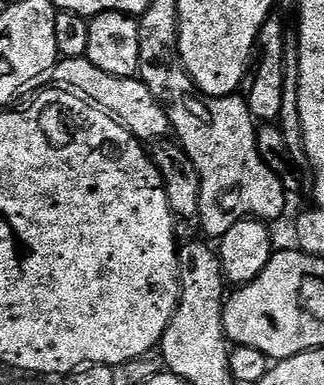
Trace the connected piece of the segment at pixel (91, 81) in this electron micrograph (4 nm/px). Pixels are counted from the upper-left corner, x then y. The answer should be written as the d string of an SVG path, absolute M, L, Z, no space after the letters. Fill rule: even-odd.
M79 57L57 60L51 73L47 74L47 81L47 88L51 92L74 95L74 99L89 101L91 105L110 115L110 119L114 119L122 128L131 131L132 136L141 143L155 143L169 136L172 124L168 113L159 99L136 77L106 75L106 71L98 71L94 63Z

